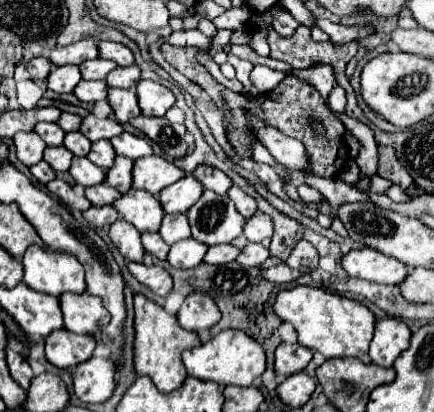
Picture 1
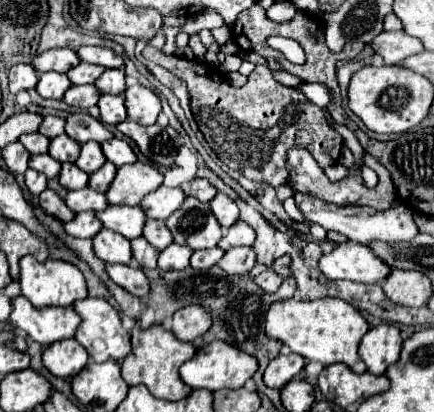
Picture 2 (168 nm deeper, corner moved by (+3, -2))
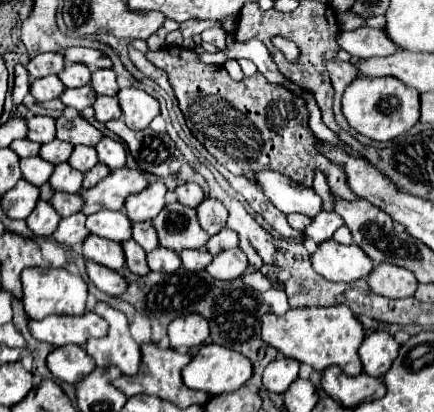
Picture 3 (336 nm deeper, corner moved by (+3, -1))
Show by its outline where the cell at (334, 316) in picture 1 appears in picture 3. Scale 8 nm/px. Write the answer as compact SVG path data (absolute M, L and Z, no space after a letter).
M348 305L290 309L282 317L272 313L262 317L262 341L266 341L266 345L278 349L284 357L312 365L320 373L330 365L338 365L346 375L352 377L362 373L362 363L358 359L358 347L362 339L364 327Z

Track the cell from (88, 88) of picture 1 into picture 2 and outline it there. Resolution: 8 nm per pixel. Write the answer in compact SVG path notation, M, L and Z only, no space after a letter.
M86 84L86 86L70 86L68 92L64 94L64 102L68 106L76 106L76 108L90 108L100 100L100 90L94 84Z

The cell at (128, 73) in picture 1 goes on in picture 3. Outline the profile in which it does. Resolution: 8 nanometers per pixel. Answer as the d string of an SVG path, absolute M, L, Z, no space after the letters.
M96 69L92 73L92 87L98 95L110 95L114 97L118 93L116 73L112 69Z

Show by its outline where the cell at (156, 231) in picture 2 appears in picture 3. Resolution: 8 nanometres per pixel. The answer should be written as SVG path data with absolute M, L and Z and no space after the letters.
M134 223L132 225L132 239L146 251L150 253L152 249L158 247L158 237L154 233L154 227L150 223Z

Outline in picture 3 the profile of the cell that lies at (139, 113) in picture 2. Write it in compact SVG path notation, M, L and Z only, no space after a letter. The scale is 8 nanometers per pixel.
M136 87L120 89L118 91L118 103L120 103L120 109L122 109L124 123L132 131L146 129L148 123L160 113L158 101L152 95L148 95L146 91L136 89Z

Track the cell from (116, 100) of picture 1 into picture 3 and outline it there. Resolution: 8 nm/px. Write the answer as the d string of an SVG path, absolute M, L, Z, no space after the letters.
M98 95L96 97L96 103L94 103L94 117L100 123L108 123L112 119L120 119L122 117L122 111L120 111L120 105L118 105L116 97Z

